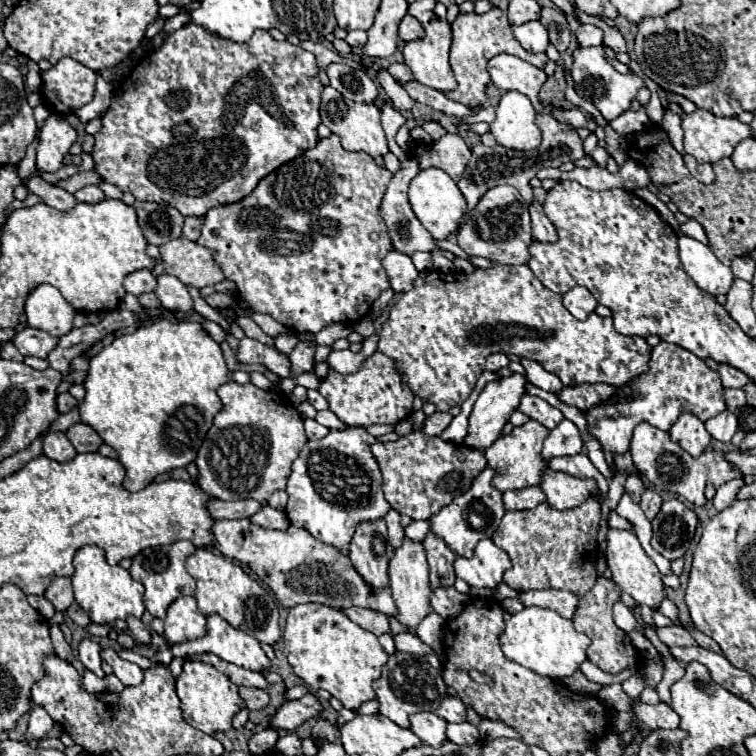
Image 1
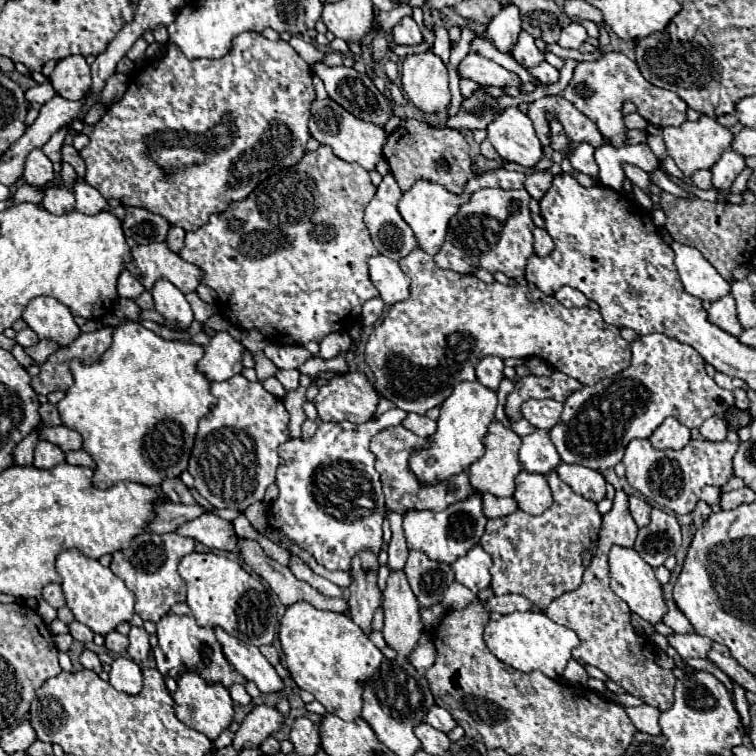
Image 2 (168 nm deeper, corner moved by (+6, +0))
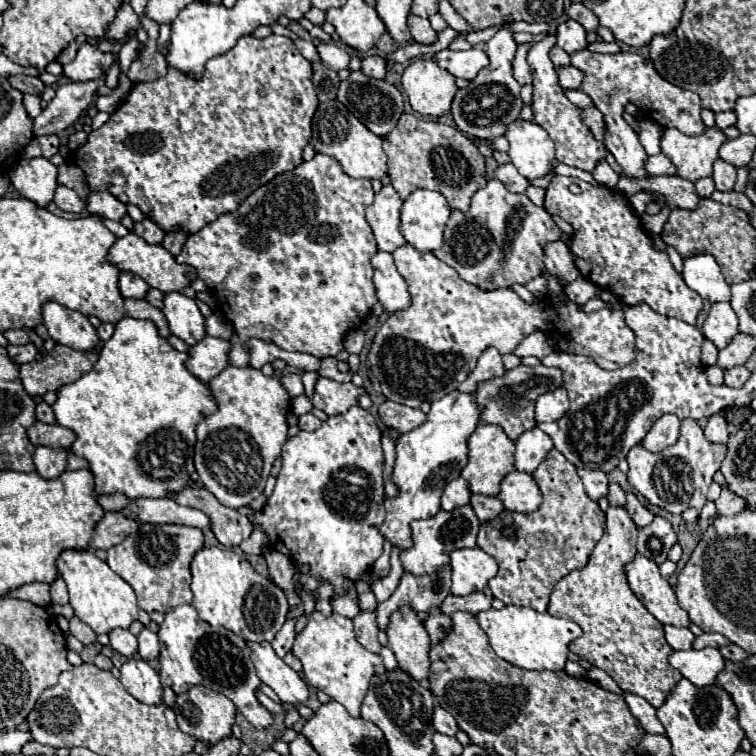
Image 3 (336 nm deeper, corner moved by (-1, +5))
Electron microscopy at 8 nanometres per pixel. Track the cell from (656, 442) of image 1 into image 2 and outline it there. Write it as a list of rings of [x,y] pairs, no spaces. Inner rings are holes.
[[[633,439],[625,449],[625,469],[627,481],[647,499],[655,501],[659,507],[667,507],[675,513],[691,513],[699,501],[701,489],[705,485],[723,487],[733,477],[733,455],[739,445],[729,441],[697,441],[691,439],[681,453],[659,451],[651,445],[649,439]]]

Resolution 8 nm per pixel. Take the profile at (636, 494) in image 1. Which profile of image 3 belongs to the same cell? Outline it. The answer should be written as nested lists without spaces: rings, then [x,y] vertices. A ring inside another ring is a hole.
[[[610,506],[606,510],[606,530],[604,530],[602,538],[598,540],[596,548],[592,550],[588,564],[582,570],[570,572],[568,576],[564,576],[554,586],[554,590],[550,594],[548,612],[552,616],[558,616],[558,618],[568,618],[568,620],[576,622],[582,628],[584,634],[578,640],[570,642],[570,652],[574,652],[576,656],[588,660],[592,666],[602,668],[608,676],[614,678],[614,682],[618,682],[622,692],[642,696],[654,708],[660,708],[662,702],[666,700],[666,694],[682,678],[682,674],[668,664],[668,656],[674,650],[664,638],[662,624],[646,610],[646,606],[634,596],[634,592],[628,586],[624,566],[630,564],[634,560],[634,556],[636,556],[636,536],[638,536],[638,528],[634,526],[632,518],[626,514],[626,508]]]

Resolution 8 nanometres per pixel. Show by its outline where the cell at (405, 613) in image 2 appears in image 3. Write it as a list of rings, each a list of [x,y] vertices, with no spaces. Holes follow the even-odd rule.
[[[398,610],[390,616],[388,648],[396,654],[398,666],[410,674],[416,682],[422,682],[430,674],[430,638],[414,610]]]

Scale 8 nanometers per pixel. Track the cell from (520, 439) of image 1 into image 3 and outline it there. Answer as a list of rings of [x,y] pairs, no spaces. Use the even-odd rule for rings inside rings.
[[[478,424],[472,436],[468,438],[468,464],[462,470],[462,478],[468,482],[472,494],[486,494],[496,496],[500,480],[514,470],[510,462],[510,454],[514,454],[514,442],[506,438],[504,430],[494,424]]]

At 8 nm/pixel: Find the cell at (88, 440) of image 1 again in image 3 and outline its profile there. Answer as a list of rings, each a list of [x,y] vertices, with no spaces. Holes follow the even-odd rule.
[[[34,422],[26,430],[26,436],[34,446],[68,448],[74,442],[72,430],[66,430],[64,426],[58,426],[58,424],[44,424],[44,422]]]

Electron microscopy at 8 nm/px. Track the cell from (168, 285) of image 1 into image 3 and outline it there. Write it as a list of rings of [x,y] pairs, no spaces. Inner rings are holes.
[[[170,292],[164,298],[162,312],[168,320],[170,332],[184,340],[188,346],[194,346],[206,336],[204,316],[192,298],[186,298],[180,292]]]

